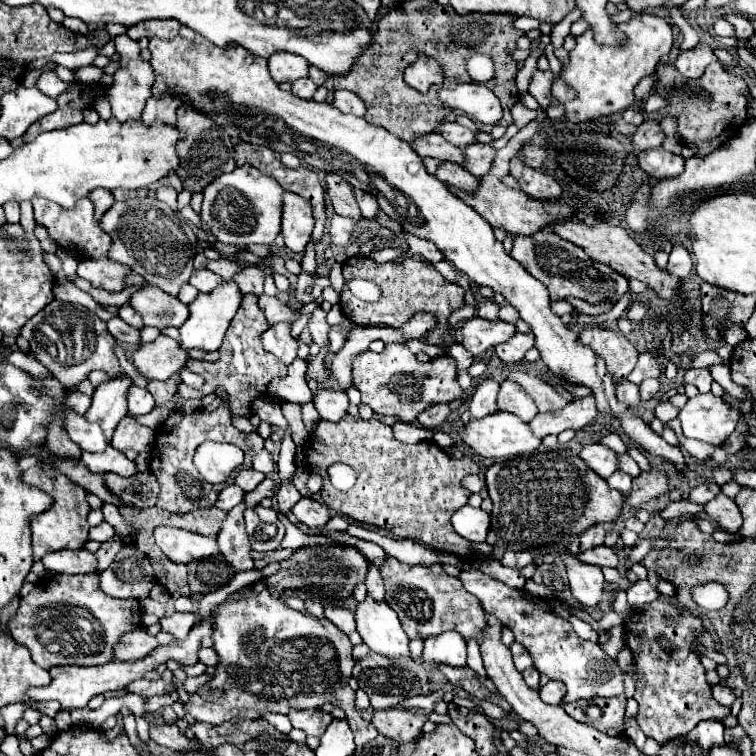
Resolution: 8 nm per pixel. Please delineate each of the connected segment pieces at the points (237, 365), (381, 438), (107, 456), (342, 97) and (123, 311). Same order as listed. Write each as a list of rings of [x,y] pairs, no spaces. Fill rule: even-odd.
[[[243,295],[243,301],[225,333],[225,339],[223,339],[223,345],[219,347],[219,361],[215,363],[205,363],[205,361],[189,361],[187,367],[195,373],[199,373],[201,377],[205,377],[205,387],[209,393],[213,393],[217,387],[223,387],[227,393],[229,393],[229,399],[231,399],[231,409],[233,413],[237,415],[245,415],[249,417],[251,415],[251,401],[257,399],[257,397],[263,397],[265,391],[267,391],[267,385],[271,382],[273,377],[283,377],[287,373],[287,367],[277,361],[271,353],[267,353],[263,347],[261,347],[261,341],[259,341],[259,335],[269,327],[265,315],[261,313],[259,305],[257,305],[257,297],[255,295]]]
[[[345,415],[339,423],[331,423],[331,421],[319,421],[315,433],[311,433],[311,437],[303,443],[303,453],[305,453],[305,463],[311,471],[317,471],[323,477],[323,487],[321,487],[321,497],[323,503],[345,515],[351,517],[359,523],[367,523],[367,525],[375,525],[375,527],[383,527],[387,531],[391,531],[393,537],[403,537],[403,539],[415,539],[419,543],[425,543],[433,549],[445,551],[445,553],[455,553],[459,557],[473,557],[475,553],[471,553],[471,543],[463,537],[459,537],[453,527],[451,527],[451,515],[463,507],[471,495],[471,491],[467,491],[465,487],[461,487],[461,481],[465,475],[469,473],[479,473],[479,465],[471,459],[471,457],[449,457],[435,441],[421,441],[417,445],[403,445],[395,439],[393,429],[379,421],[379,419],[371,419],[371,421],[363,421],[361,417],[351,417]],[[331,463],[347,463],[357,471],[357,483],[353,489],[349,491],[337,491],[329,479],[327,479],[327,467]]]
[[[111,445],[103,453],[99,453],[99,455],[83,453],[81,459],[87,465],[87,469],[93,471],[93,473],[107,473],[107,471],[111,471],[111,473],[117,473],[121,477],[131,477],[131,475],[137,473],[135,463],[129,461],[121,451],[111,449]]]
[[[335,91],[331,105],[341,113],[351,113],[357,117],[365,115],[365,103],[351,91]]]
[[[125,303],[125,305],[119,309],[119,317],[121,317],[127,325],[131,325],[131,327],[135,327],[135,329],[143,329],[143,319],[139,317],[139,313],[135,313],[135,309],[131,309],[129,303]]]

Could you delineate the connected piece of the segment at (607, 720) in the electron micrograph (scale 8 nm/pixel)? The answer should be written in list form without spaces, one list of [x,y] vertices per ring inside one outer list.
[[[619,695],[619,697],[611,697],[611,699],[599,697],[599,701],[583,701],[581,699],[581,701],[567,703],[563,709],[575,721],[591,725],[611,737],[619,737],[625,731],[625,725],[623,725],[625,703],[627,703],[625,695]]]

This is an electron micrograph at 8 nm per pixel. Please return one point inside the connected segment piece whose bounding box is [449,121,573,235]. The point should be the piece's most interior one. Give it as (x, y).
(511, 209)

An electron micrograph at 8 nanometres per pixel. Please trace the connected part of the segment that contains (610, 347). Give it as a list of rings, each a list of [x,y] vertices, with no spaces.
[[[589,327],[579,333],[579,341],[591,347],[607,363],[607,371],[615,381],[627,379],[637,363],[637,351],[627,337],[611,329]]]

